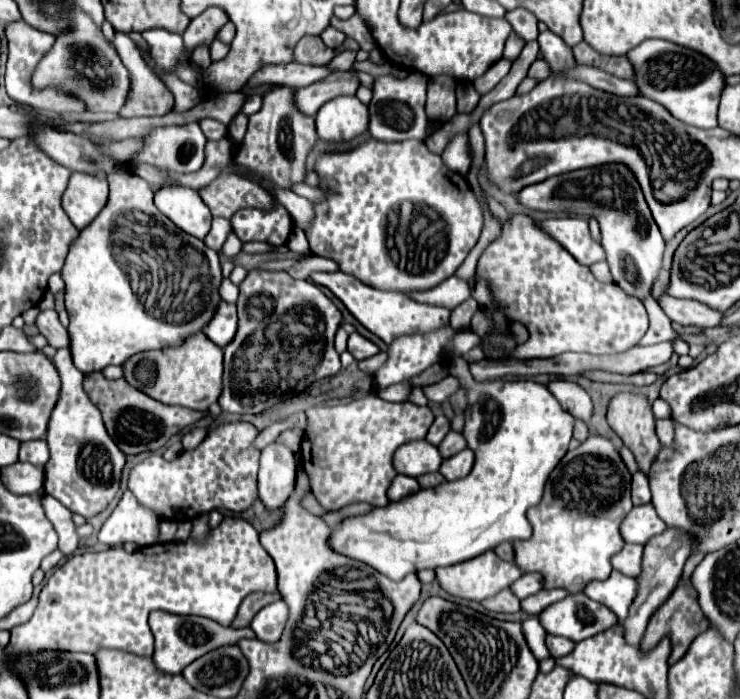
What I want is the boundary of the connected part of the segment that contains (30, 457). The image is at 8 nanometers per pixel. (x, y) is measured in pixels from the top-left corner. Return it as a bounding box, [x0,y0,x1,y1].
[19,440,49,466]

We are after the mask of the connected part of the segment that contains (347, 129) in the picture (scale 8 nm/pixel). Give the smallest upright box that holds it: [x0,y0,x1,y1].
[315,96,367,140]

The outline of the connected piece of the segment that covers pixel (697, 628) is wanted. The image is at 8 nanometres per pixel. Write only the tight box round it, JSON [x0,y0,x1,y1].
[641,582,709,664]

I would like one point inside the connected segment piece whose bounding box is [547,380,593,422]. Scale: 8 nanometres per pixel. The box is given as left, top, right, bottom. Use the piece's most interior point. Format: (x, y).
(569, 394)

